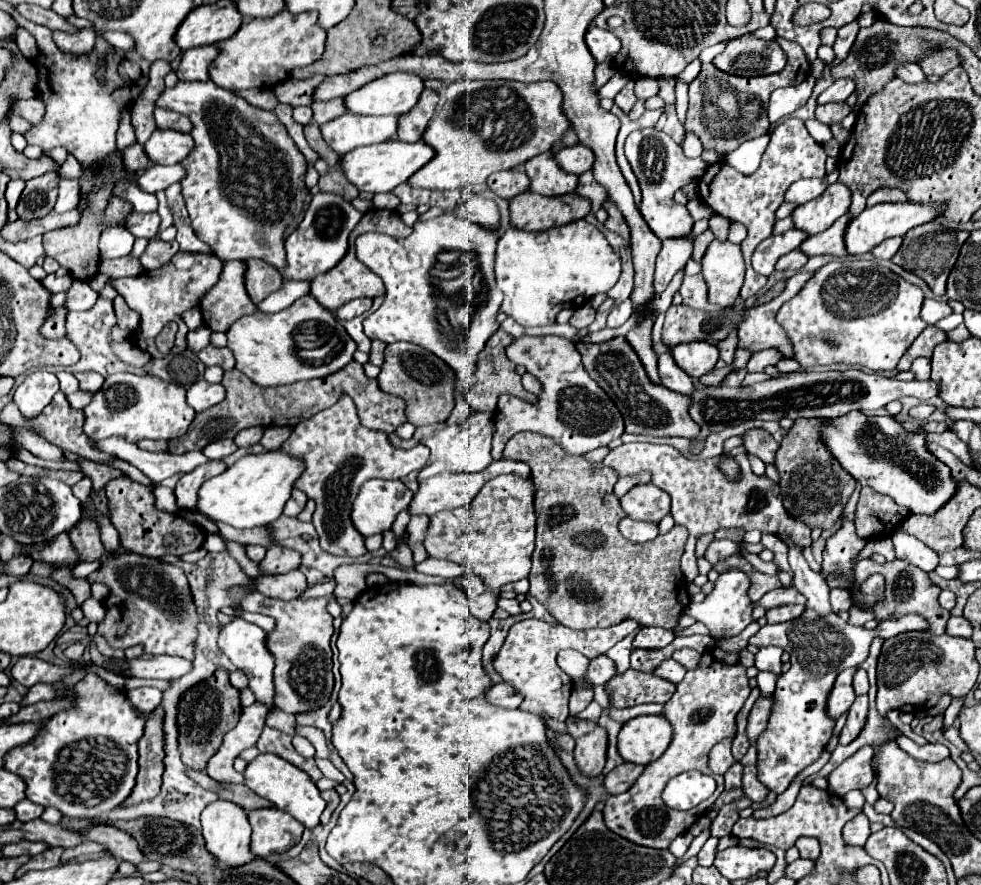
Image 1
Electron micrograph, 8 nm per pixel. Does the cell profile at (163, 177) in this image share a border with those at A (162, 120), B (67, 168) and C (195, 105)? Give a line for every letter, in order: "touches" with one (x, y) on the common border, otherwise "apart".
A: apart
B: apart
C: touches (185, 170)

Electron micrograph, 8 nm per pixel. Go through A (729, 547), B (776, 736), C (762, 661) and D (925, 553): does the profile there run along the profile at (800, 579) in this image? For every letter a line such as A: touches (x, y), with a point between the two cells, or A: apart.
A: apart
B: touches (817, 611)
C: apart
D: apart

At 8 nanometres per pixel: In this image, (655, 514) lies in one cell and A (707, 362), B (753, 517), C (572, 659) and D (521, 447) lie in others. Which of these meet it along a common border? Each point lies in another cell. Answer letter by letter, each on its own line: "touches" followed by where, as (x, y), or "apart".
A: apart
B: touches (665, 492)
C: apart
D: touches (622, 507)

